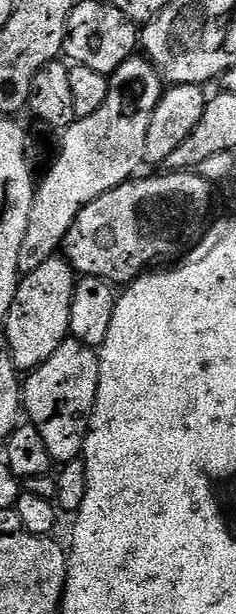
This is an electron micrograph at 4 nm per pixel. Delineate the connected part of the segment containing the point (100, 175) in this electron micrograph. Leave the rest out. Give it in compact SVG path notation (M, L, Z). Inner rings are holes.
M142 55L129 57L114 73L109 74L110 90L108 99L98 111L92 115L74 120L61 134L62 146L58 149L58 158L54 166L46 173L46 178L37 182L32 203L32 215L28 215L28 232L24 235L24 243L20 247L19 270L29 271L40 267L44 259L55 256L65 246L66 236L80 211L92 203L92 199L100 199L112 187L131 180L139 172L138 169L146 161L146 136L152 111L158 105L164 92L162 74Z

